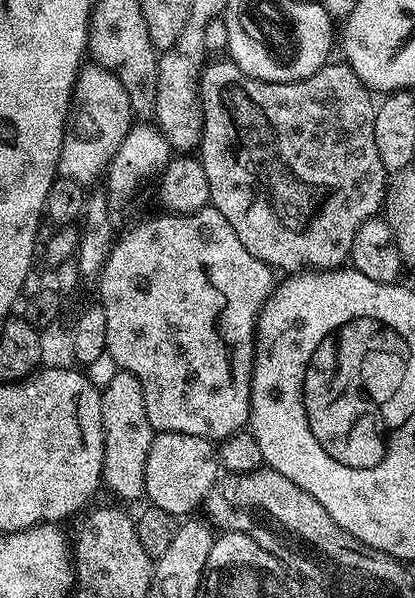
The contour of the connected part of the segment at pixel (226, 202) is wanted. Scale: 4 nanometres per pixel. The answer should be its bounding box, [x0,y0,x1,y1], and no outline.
[198,60,388,276]

